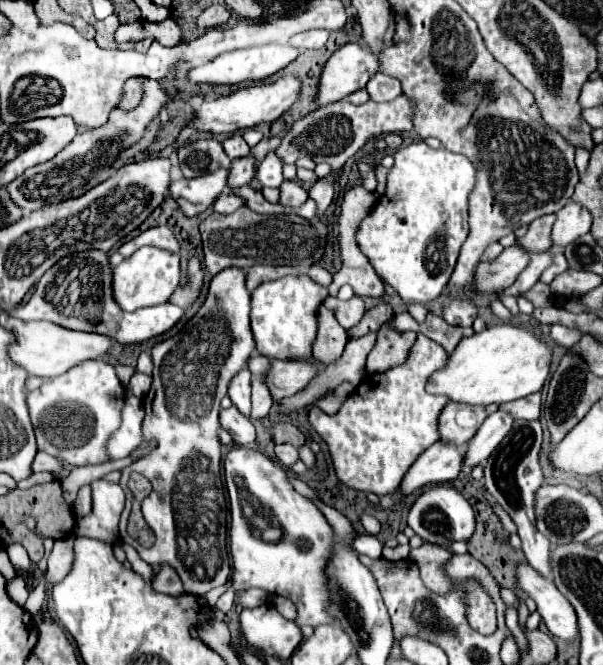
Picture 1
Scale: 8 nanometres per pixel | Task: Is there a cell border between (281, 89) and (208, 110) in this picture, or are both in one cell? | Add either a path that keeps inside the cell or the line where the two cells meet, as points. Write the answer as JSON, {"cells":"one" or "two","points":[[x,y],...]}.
{"cells":"one","points":[[244,104]]}

